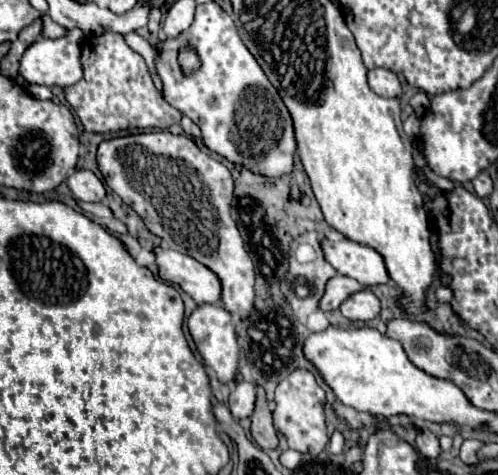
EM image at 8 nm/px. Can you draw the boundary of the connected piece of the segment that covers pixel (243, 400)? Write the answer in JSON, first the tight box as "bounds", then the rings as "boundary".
{"bounds":[228,381,256,419],"boundary":[[[238,381],[228,399],[232,415],[236,419],[250,417],[254,411],[254,403],[256,403],[256,385],[250,381]]]}

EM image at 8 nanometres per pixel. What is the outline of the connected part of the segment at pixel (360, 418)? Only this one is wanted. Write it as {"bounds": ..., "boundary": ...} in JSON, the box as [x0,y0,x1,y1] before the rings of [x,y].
{"bounds":[334,401,374,429],"boundary":[[[336,401],[334,409],[336,409],[336,413],[338,413],[340,417],[344,417],[344,419],[348,421],[348,425],[350,425],[352,429],[360,429],[360,427],[364,427],[364,425],[374,423],[374,415],[370,415],[370,413],[360,413],[360,411],[352,409],[352,407],[344,407],[340,401]]]}

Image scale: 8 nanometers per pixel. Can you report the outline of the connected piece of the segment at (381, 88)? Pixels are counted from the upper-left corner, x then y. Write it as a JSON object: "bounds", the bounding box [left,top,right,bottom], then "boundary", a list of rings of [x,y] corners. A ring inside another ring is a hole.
{"bounds":[368,69,402,97],"boundary":[[[388,69],[368,71],[368,83],[370,83],[372,91],[380,97],[400,97],[400,93],[402,93],[398,77]]]}

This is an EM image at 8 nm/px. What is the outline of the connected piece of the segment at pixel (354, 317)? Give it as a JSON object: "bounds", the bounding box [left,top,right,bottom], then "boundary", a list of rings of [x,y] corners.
{"bounds":[340,289,380,321],"boundary":[[[370,289],[358,291],[340,305],[340,311],[350,321],[372,321],[380,315],[380,301]]]}

